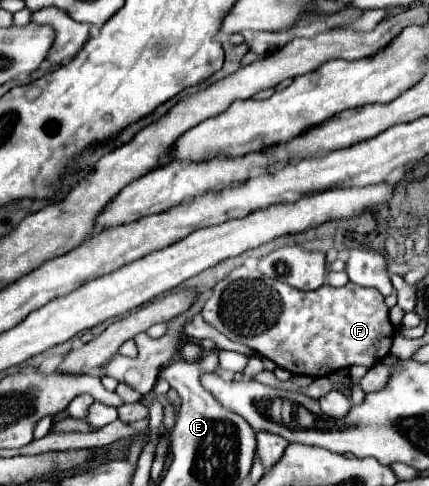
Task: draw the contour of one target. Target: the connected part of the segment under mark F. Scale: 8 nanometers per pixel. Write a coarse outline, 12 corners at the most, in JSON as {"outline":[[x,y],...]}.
{"outline":[[247,267],[201,315],[293,375],[369,369],[395,327],[377,289],[297,291]]}

